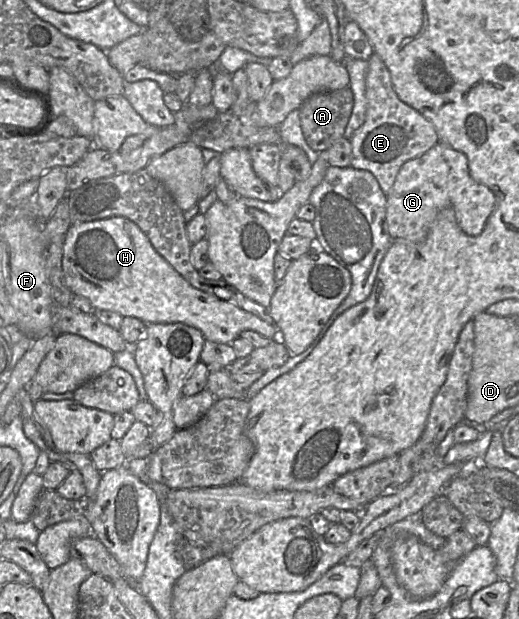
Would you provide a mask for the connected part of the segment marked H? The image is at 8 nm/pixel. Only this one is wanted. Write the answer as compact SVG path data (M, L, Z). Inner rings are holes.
M125 217L71 224L63 239L62 270L65 283L74 296L87 298L97 311L117 312L122 317L138 318L145 324L183 323L201 331L205 340L220 344L232 344L246 330L255 331L268 339L273 339L278 333L273 323L193 287L157 253L145 233Z

